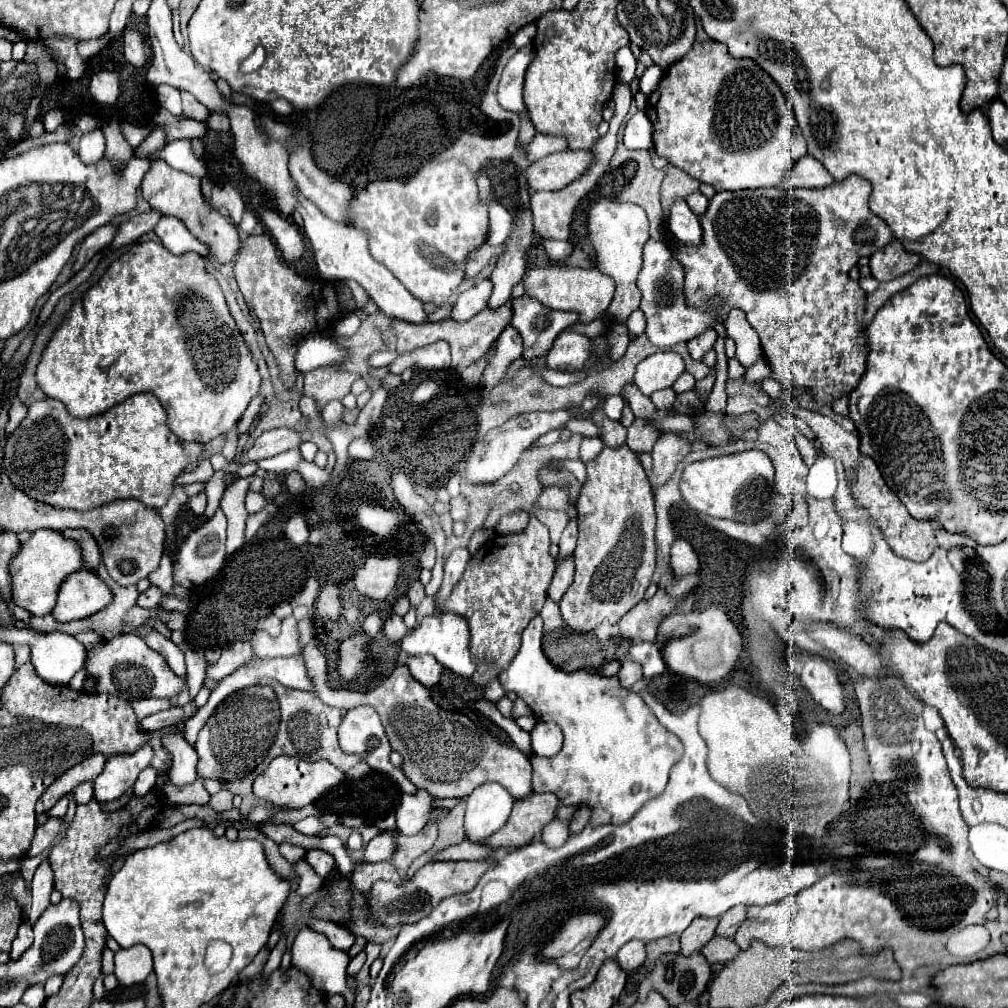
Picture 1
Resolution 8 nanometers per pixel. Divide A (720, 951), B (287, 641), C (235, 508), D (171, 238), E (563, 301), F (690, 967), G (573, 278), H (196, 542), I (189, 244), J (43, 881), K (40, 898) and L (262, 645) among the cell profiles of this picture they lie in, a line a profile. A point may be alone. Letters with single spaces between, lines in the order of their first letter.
A
B L
C
D I
E G
F
H
J K

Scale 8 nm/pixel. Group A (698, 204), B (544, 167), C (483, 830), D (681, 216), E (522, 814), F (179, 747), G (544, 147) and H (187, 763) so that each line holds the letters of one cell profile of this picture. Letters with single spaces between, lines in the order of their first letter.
A
B
C
D
E
F H
G

